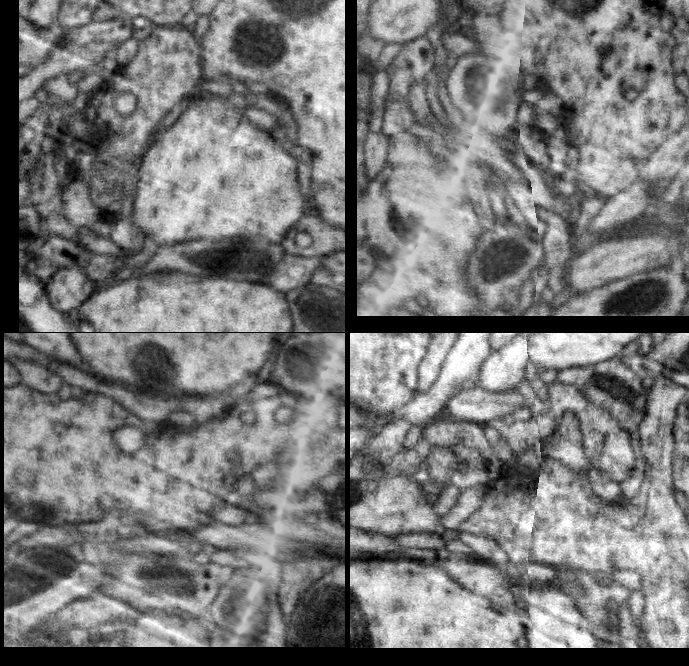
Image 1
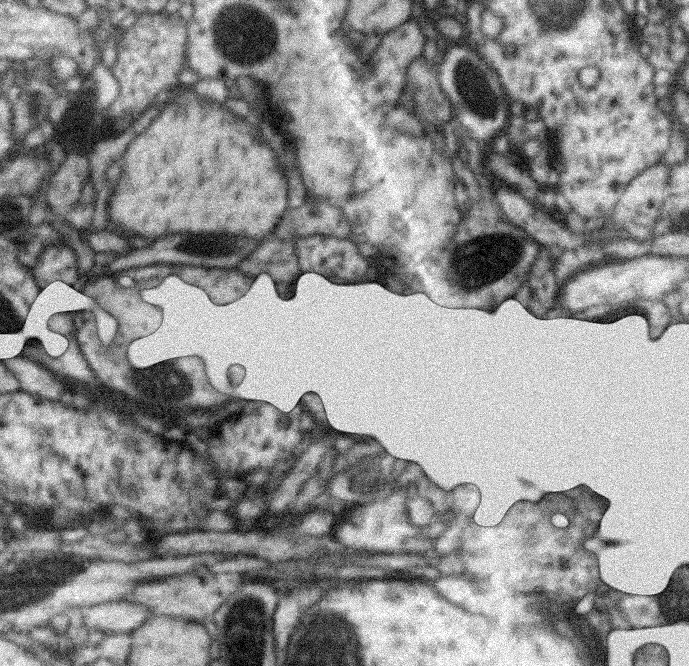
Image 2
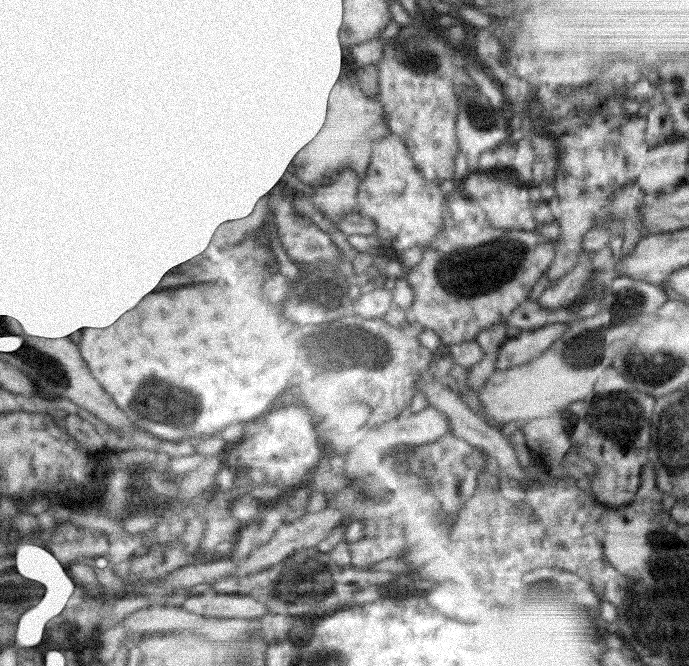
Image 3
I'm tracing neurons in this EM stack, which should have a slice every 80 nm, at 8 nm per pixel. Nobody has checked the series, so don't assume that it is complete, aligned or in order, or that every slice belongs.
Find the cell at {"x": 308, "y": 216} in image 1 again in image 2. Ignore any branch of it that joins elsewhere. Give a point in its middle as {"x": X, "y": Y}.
{"x": 313, "y": 219}

